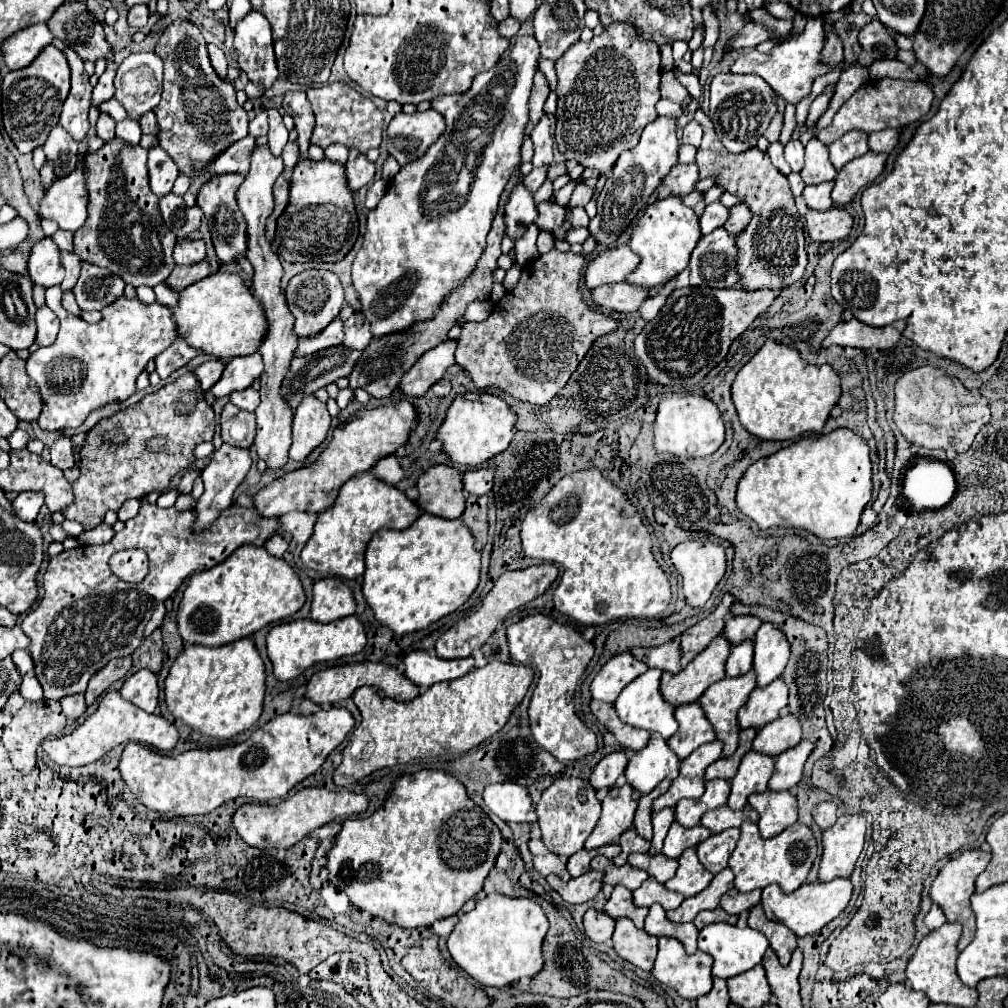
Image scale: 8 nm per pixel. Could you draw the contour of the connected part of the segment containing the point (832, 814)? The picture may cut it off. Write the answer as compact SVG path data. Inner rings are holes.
M818 802L816 806L814 806L814 812L812 812L812 816L814 816L814 822L822 828L822 830L826 830L826 828L830 828L834 822L836 822L836 810L838 810L838 806L834 804L834 802Z

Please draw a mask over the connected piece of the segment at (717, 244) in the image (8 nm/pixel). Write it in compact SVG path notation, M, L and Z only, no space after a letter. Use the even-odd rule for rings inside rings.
M724 226L704 236L690 258L690 284L732 288L738 284L738 246Z

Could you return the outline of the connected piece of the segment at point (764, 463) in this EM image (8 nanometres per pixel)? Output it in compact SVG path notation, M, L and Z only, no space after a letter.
M838 428L828 434L806 436L772 456L754 462L738 482L736 504L742 514L752 518L762 530L772 526L804 528L822 540L844 538L856 532L860 514L872 500L872 460L866 440L850 428Z

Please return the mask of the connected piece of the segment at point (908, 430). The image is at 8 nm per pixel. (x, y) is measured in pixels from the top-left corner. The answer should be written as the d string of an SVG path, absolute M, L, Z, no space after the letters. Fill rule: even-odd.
M920 366L904 374L896 382L896 414L894 420L900 432L912 442L924 448L942 448L954 452L966 452L982 426L990 420L988 400L968 388L944 370L934 366Z

